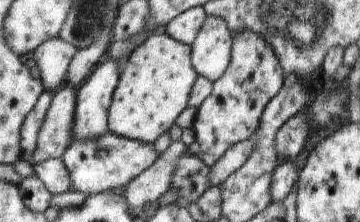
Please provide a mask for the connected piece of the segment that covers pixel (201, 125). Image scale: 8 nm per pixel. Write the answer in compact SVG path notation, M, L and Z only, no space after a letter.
M252 30L234 36L231 60L226 72L212 84L212 92L198 108L191 126L200 145L198 157L209 166L238 142L246 141L258 129L264 108L282 90L284 72L270 44Z

